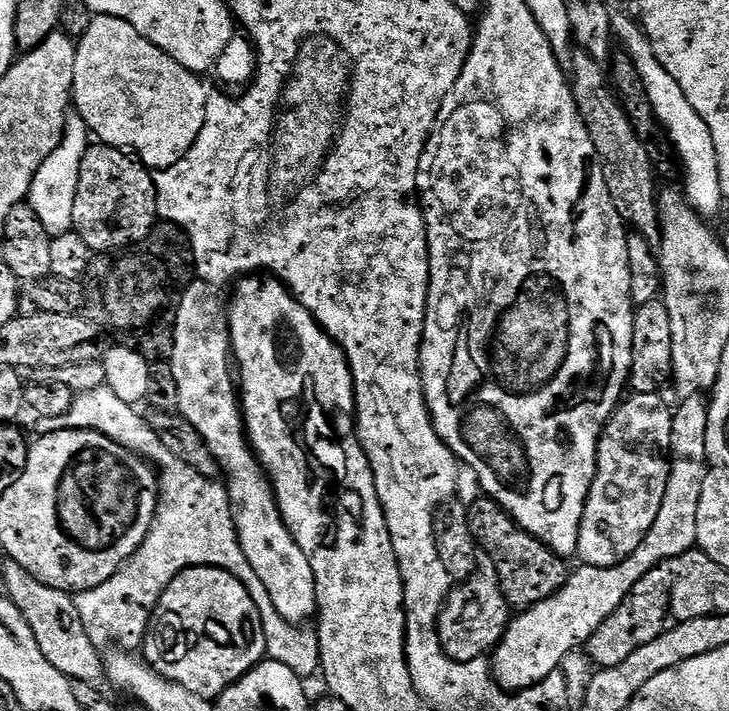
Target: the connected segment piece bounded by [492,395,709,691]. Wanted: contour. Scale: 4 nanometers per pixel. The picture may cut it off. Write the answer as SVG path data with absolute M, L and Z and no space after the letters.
M703 395L690 396L683 399L680 409L675 409L672 418L672 450L670 453L671 472L667 482L666 497L663 499L662 509L658 512L655 525L648 531L646 538L640 543L638 550L613 567L590 567L581 565L569 575L562 590L556 592L547 600L538 603L532 608L523 609L508 623L503 638L497 644L492 656L493 677L497 684L505 691L524 691L547 681L548 676L557 671L566 654L581 649L587 645L589 638L622 604L626 597L638 584L662 561L680 557L686 552L693 551L697 547L698 532L698 502L701 501L702 487L705 486L708 473L708 455L706 454L706 426L708 425L709 401Z

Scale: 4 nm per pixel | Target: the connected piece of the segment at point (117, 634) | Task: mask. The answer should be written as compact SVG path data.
M105 386L79 393L66 414L48 421L54 428L81 428L109 436L158 469L156 518L148 537L110 579L79 597L80 617L92 639L100 646L116 644L112 646L120 650L139 649L148 635L152 611L179 572L188 568L224 568L244 583L258 606L258 614L264 623L267 655L282 662L282 666L290 666L290 670L302 678L317 675L320 672L320 637L303 632L303 627L290 623L274 610L274 602L270 602L262 578L254 574L254 566L250 566L242 550L227 487L219 479L198 474L194 466L186 466L178 454L170 454L162 438L158 438L148 424L147 415L139 416L136 411L133 405L122 402L114 390Z

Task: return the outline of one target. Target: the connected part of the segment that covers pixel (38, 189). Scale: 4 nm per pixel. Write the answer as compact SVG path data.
M79 114L69 115L64 137L58 150L54 150L54 154L50 154L46 162L42 162L38 174L34 174L34 182L28 191L26 203L34 210L34 214L38 214L42 226L46 226L51 237L73 231L74 194L78 190L82 158L89 147L90 133L86 122Z

